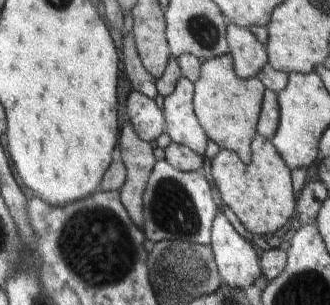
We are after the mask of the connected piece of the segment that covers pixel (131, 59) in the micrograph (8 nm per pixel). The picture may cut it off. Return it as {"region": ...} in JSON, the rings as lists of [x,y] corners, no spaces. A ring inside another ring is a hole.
{"region":[[[133,31],[123,35],[123,67],[125,67],[127,79],[133,87],[133,91],[139,91],[139,93],[143,93],[145,97],[149,97],[153,101],[155,95],[157,95],[155,79],[141,65],[141,59],[139,59],[137,47],[135,47]]]}

